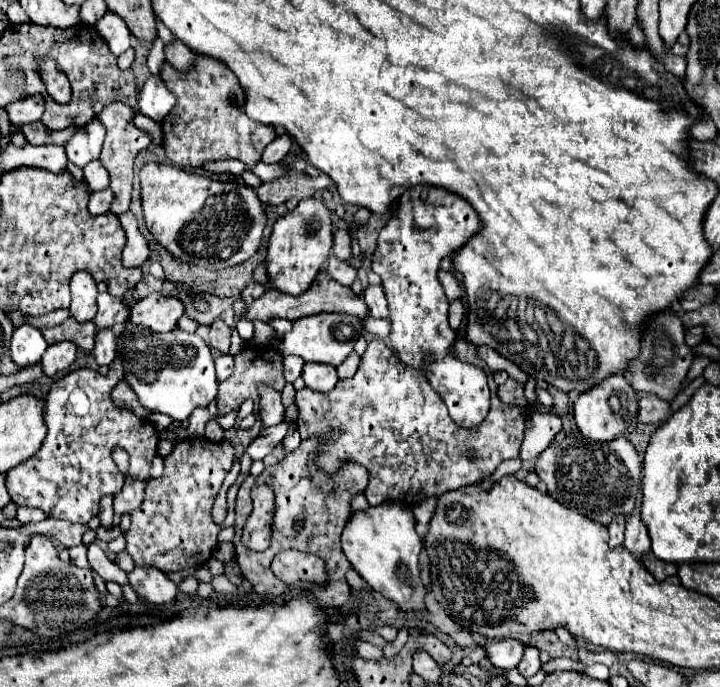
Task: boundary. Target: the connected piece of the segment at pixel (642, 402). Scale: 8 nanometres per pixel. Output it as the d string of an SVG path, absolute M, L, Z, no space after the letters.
M639 394L639 410L637 420L641 424L661 424L669 418L669 402L655 398L653 394Z

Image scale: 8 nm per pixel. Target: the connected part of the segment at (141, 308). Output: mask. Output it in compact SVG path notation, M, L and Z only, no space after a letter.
M151 292L149 296L137 300L131 306L129 322L137 326L147 326L153 332L169 332L177 326L181 314L183 314L181 300L161 292Z

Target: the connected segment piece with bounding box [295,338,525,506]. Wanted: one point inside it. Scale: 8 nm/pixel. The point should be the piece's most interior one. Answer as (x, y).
(389, 420)

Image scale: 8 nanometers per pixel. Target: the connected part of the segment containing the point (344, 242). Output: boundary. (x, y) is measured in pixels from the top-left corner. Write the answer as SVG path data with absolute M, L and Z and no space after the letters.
M345 228L337 230L337 234L335 234L333 254L335 254L339 260L345 260L345 262L349 262L349 260L353 258L353 254L351 254L351 238L349 238L349 232L347 232Z

